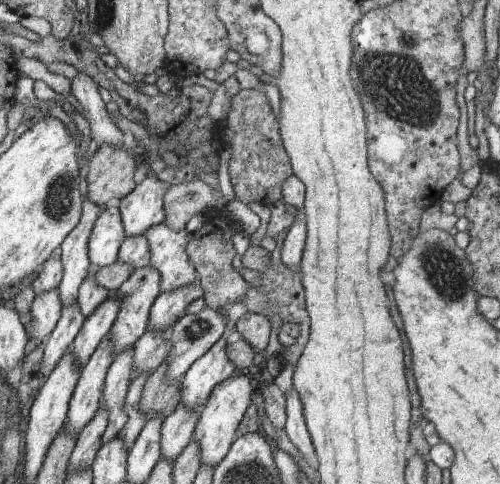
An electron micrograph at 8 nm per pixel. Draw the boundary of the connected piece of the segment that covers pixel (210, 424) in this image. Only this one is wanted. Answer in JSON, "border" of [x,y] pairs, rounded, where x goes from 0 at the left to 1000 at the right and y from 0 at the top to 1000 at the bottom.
{"border":[[[490,773],[460,777],[428,802],[404,841],[386,905],[392,905],[392,913],[400,921],[400,934],[404,934],[400,955],[408,963],[430,967],[436,959],[442,959],[452,938],[458,938],[460,921],[466,921],[464,913],[468,913],[472,884],[476,884],[480,868],[488,864],[492,843],[500,839],[500,810],[504,810],[504,802],[500,802],[496,777]]]}

